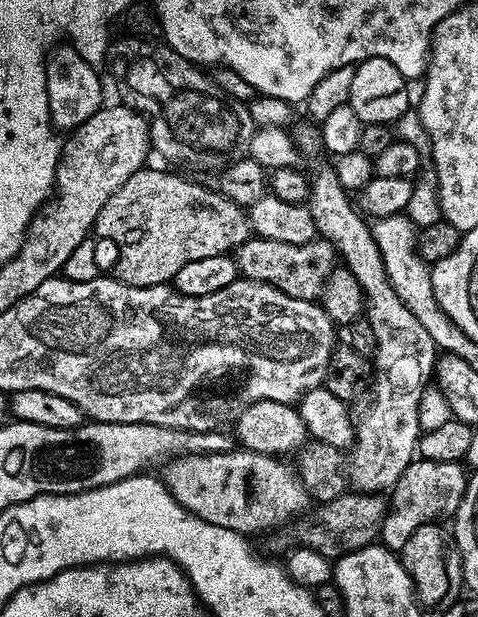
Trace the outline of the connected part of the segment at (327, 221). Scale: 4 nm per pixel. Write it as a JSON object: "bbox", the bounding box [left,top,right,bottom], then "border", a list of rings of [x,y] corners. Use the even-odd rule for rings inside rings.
{"bbox":[308,165,436,494],"border":[[[333,165],[320,167],[309,175],[309,183],[308,205],[318,234],[334,245],[346,269],[356,276],[356,284],[362,289],[364,317],[375,332],[372,381],[365,395],[352,406],[354,445],[348,450],[348,482],[363,494],[382,494],[393,490],[404,468],[415,461],[420,437],[420,392],[431,385],[436,370],[436,347],[420,320],[416,320],[404,306],[404,300],[396,296],[384,272],[384,260],[370,231],[371,223],[356,209],[351,195],[343,190],[337,169]]]}

